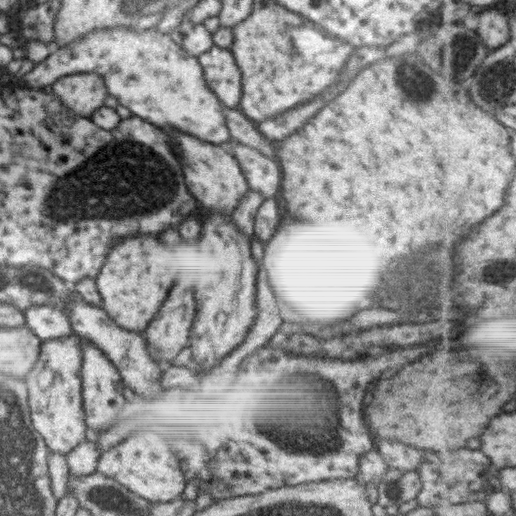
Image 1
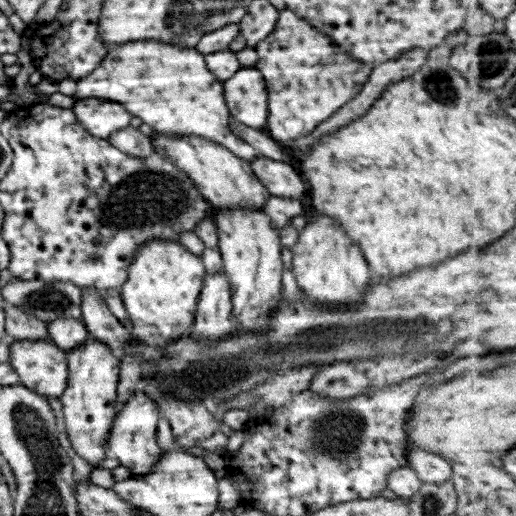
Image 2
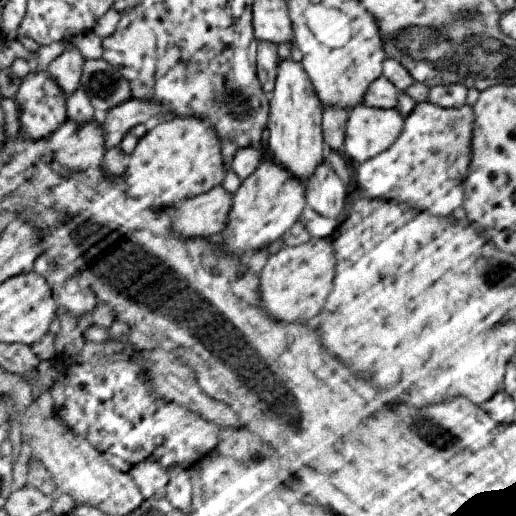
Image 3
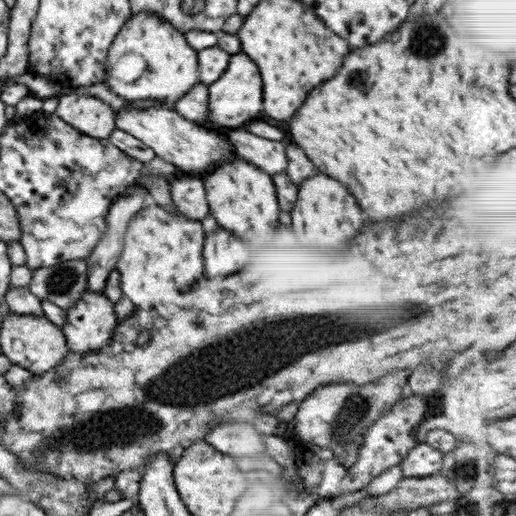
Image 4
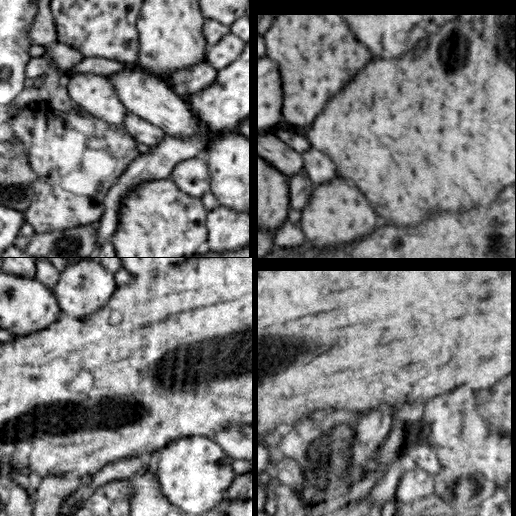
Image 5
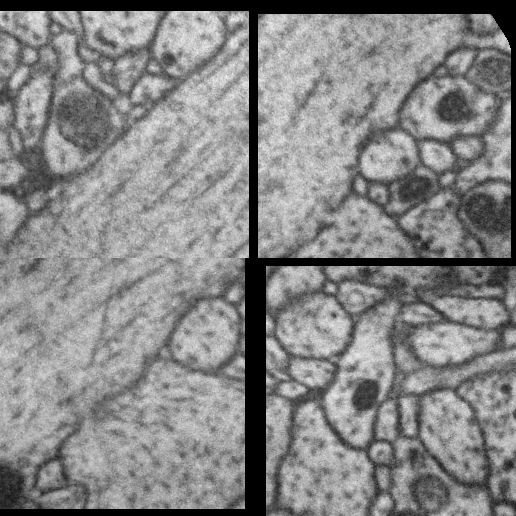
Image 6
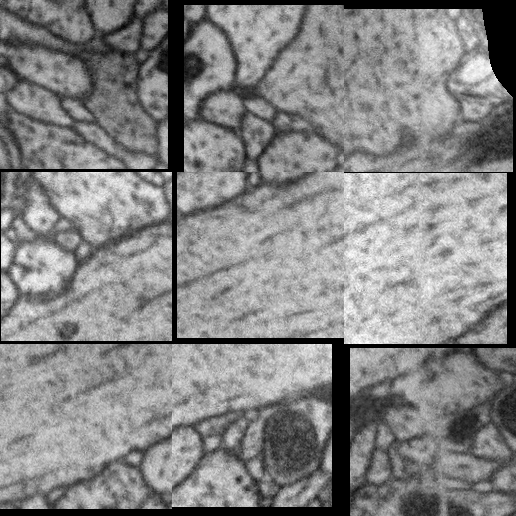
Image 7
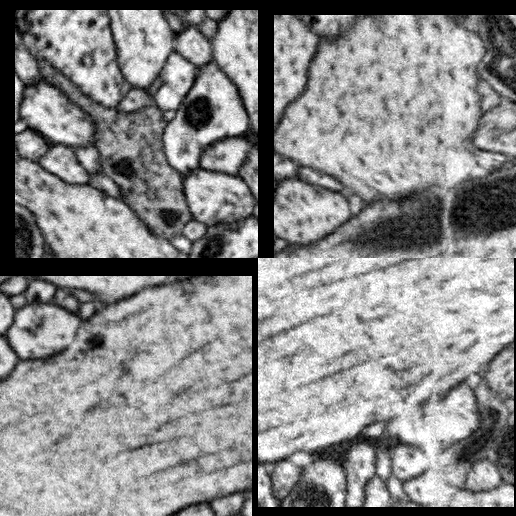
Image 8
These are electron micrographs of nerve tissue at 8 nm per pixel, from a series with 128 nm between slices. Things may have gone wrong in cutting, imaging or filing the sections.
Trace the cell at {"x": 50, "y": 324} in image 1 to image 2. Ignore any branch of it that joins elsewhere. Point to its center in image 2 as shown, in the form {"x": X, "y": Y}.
{"x": 68, "y": 334}

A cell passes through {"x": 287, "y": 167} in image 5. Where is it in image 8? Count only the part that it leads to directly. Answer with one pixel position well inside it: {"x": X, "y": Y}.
{"x": 224, "y": 156}

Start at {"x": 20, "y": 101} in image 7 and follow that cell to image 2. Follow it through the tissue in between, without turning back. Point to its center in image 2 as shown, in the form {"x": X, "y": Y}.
{"x": 99, "y": 117}

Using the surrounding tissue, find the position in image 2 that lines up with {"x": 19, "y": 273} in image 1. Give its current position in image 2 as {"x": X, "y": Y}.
{"x": 46, "y": 297}

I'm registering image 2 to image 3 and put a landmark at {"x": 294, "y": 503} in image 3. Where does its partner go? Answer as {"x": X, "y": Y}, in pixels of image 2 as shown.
{"x": 508, "y": 374}

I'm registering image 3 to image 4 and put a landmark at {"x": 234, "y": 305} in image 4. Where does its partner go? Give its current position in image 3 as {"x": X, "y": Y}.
{"x": 186, "y": 243}

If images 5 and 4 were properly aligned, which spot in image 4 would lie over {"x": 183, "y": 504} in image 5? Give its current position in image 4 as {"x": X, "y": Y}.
{"x": 206, "y": 515}

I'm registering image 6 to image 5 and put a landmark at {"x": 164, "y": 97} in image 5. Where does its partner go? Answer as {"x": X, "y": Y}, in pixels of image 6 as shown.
{"x": 416, "y": 348}

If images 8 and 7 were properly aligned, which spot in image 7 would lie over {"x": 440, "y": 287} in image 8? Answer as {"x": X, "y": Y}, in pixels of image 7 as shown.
{"x": 428, "y": 245}

